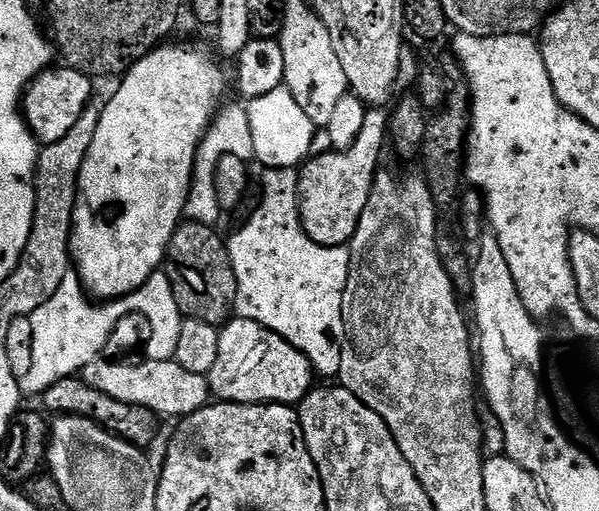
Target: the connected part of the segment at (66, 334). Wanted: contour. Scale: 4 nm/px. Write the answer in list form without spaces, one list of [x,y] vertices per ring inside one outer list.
[[[69,272],[65,280],[61,280],[61,288],[49,296],[47,303],[41,308],[37,308],[30,314],[33,324],[33,365],[23,379],[21,386],[35,396],[42,395],[57,380],[65,380],[72,377],[71,370],[71,305],[85,298],[83,283],[79,280],[79,275]]]

